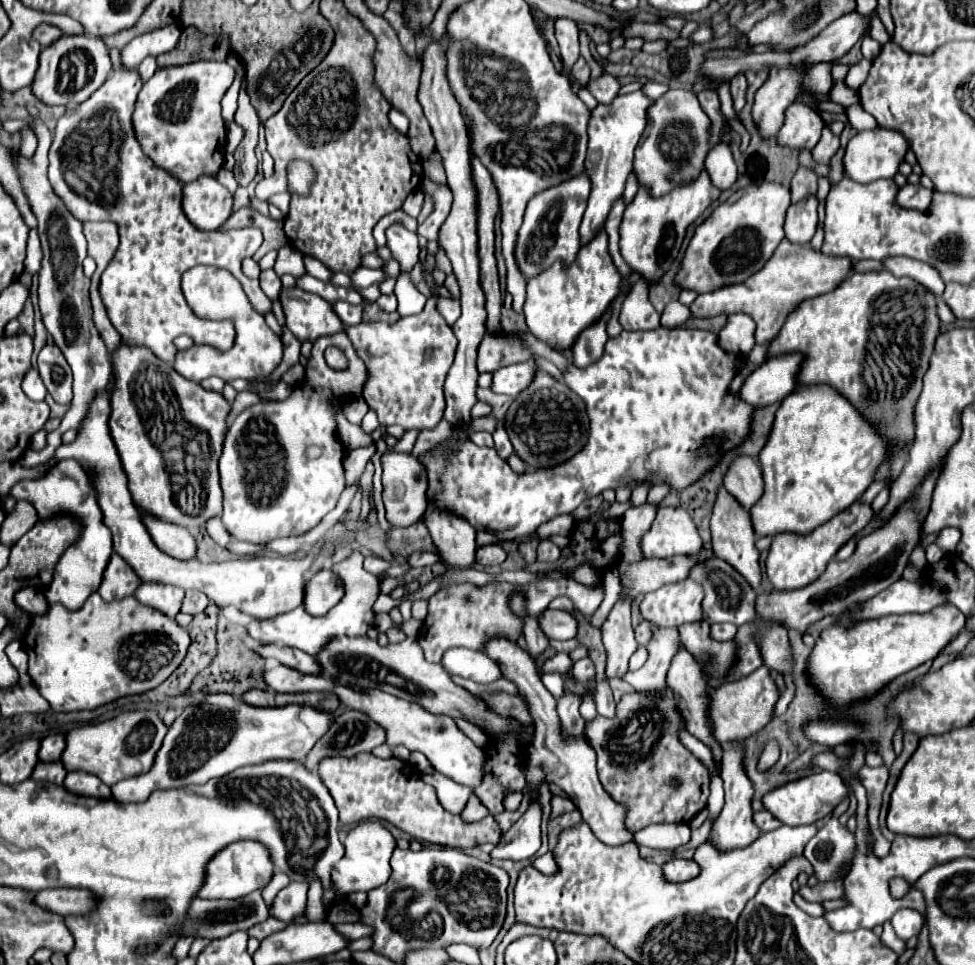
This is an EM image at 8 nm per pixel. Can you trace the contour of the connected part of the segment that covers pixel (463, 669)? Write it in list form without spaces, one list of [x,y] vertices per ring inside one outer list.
[[[468,648],[448,650],[442,658],[442,666],[450,674],[470,678],[478,684],[490,684],[490,682],[504,678],[500,674],[500,668],[496,666],[496,662],[492,662],[492,658],[488,658],[488,654],[474,652],[474,650],[468,650]]]

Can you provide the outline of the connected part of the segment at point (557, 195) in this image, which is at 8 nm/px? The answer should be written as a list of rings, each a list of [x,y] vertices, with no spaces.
[[[582,172],[576,178],[570,178],[560,186],[542,190],[540,194],[534,194],[534,198],[530,198],[524,212],[522,228],[518,232],[518,242],[516,242],[516,260],[526,278],[540,274],[556,260],[564,260],[566,264],[574,262],[580,250],[578,228],[588,200],[588,190],[590,190],[588,174]]]

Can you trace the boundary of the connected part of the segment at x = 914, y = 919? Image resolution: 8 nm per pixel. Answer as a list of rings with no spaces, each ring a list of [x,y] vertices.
[[[898,910],[892,920],[890,920],[896,936],[900,940],[910,940],[914,936],[918,936],[922,924],[924,924],[924,916],[916,910]]]

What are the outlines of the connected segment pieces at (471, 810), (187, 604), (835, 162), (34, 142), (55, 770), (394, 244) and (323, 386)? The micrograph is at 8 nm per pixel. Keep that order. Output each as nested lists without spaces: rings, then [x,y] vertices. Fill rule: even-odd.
[[[470,798],[470,802],[466,804],[466,808],[462,812],[462,818],[468,820],[468,822],[476,822],[476,820],[482,820],[486,814],[488,814],[488,810],[480,804],[480,800],[478,798]]]
[[[188,590],[184,596],[184,602],[182,602],[182,612],[200,614],[208,604],[210,604],[210,600],[204,594],[200,594],[198,590]]]
[[[842,147],[836,152],[830,161],[830,172],[829,172],[829,182],[830,185],[835,184],[843,177],[843,163],[842,158],[844,156],[844,149]]]
[[[26,124],[20,130],[20,152],[26,154],[27,158],[30,158],[34,154],[36,146],[38,146],[38,138],[34,134],[34,128],[32,128],[32,124]]]
[[[38,762],[34,772],[32,772],[32,780],[36,782],[54,782],[54,784],[62,784],[66,776],[66,770],[62,768],[60,762]]]
[[[392,224],[386,230],[386,246],[392,252],[392,258],[400,264],[400,272],[410,272],[418,262],[418,238],[414,232],[406,230],[400,224]]]
[[[344,332],[334,336],[322,336],[314,342],[312,348],[314,362],[308,362],[308,376],[304,384],[294,388],[292,396],[284,402],[274,404],[256,404],[246,408],[238,418],[232,422],[228,436],[224,440],[224,452],[219,460],[220,484],[224,492],[224,512],[222,512],[222,524],[230,532],[232,538],[244,540],[244,542],[270,542],[280,536],[300,536],[312,530],[338,502],[346,482],[344,482],[344,444],[338,438],[336,432],[336,420],[334,412],[328,406],[328,402],[340,402],[344,396],[354,394],[356,382],[358,382],[358,394],[364,388],[366,382],[366,366],[356,356],[352,342]],[[328,346],[336,346],[344,352],[348,358],[346,370],[330,368],[324,360],[324,350]]]

